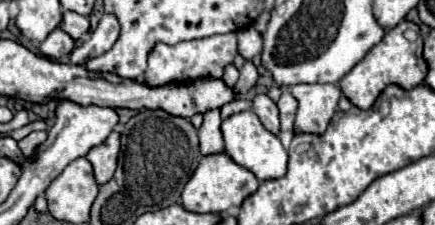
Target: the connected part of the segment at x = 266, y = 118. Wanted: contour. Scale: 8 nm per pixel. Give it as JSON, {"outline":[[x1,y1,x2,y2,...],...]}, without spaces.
{"outline":[[259,94,253,98,253,112,259,116,261,124,273,132,275,136,279,136,281,128,279,128,279,112,277,112,277,104,265,96,265,94]]}

